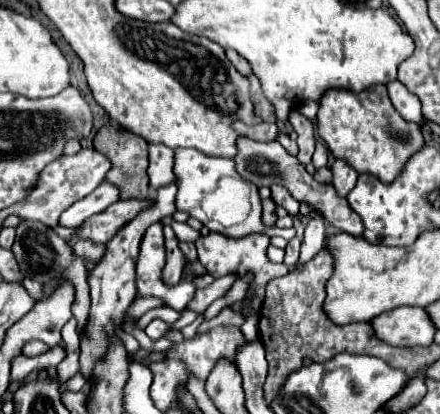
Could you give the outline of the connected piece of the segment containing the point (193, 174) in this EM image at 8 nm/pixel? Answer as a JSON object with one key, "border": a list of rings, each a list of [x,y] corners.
{"border":[[[193,148],[174,150],[174,173],[177,176],[177,210],[189,212],[193,218],[201,220],[211,232],[221,232],[231,238],[241,238],[247,234],[266,233],[281,236],[290,241],[296,236],[294,227],[279,229],[263,226],[261,222],[261,198],[253,182],[241,178],[235,172],[235,164],[229,158],[215,158],[201,154]]]}

